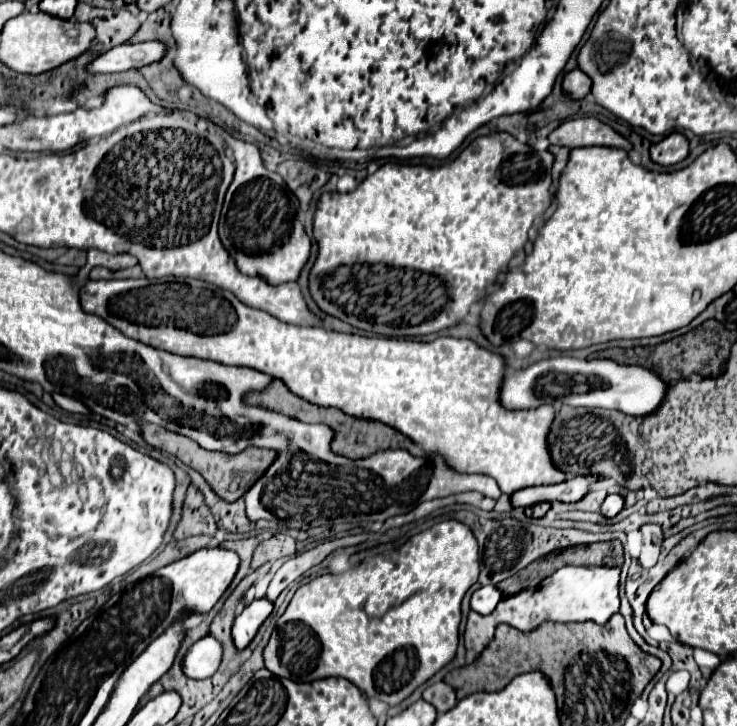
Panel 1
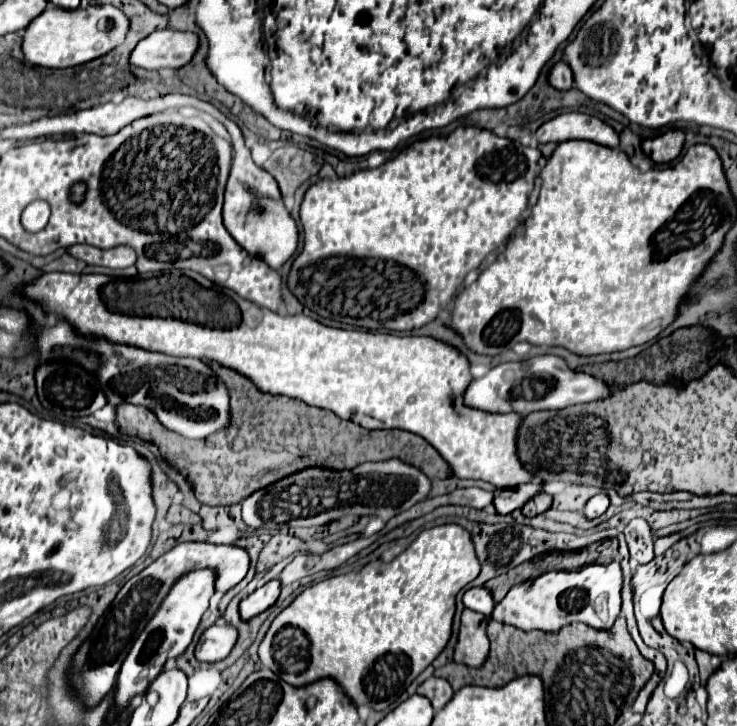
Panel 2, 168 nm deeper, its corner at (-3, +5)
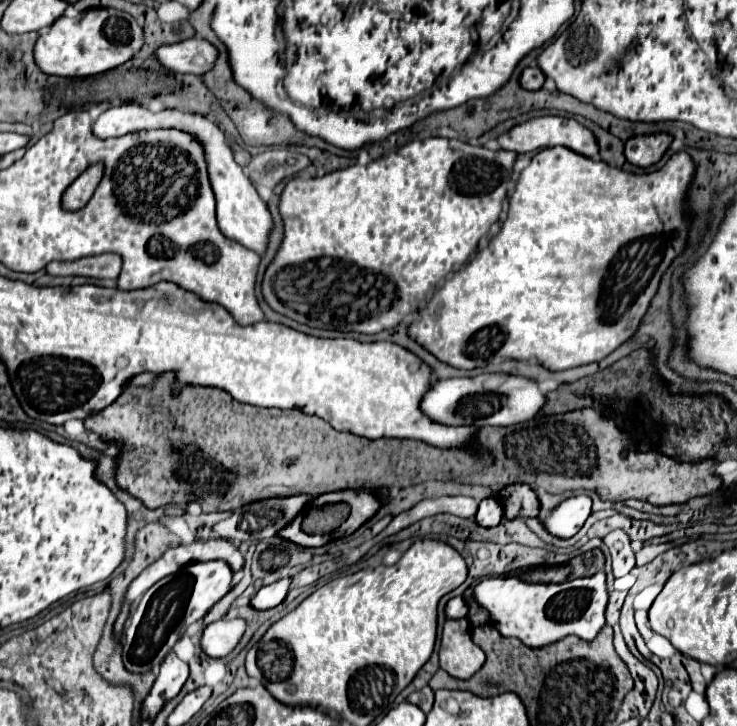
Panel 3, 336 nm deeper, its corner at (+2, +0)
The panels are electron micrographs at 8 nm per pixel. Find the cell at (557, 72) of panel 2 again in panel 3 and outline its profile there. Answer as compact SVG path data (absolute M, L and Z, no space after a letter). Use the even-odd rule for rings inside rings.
M525 67L521 73L521 87L529 89L529 91L537 91L541 89L545 83L545 75L541 73L539 67Z

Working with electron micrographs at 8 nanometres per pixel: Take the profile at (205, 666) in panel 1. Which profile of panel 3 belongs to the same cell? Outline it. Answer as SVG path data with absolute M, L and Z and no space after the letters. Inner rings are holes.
M219 619L205 627L201 649L207 657L227 657L245 631L243 619Z

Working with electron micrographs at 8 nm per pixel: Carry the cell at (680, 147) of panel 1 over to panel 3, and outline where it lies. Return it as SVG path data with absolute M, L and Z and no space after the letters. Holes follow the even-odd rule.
M655 133L655 135L641 135L641 137L631 137L625 143L625 157L629 163L637 167L651 167L669 149L673 137L667 133Z

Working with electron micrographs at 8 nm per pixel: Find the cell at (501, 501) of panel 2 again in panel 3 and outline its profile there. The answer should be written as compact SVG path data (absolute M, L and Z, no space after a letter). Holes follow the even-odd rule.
M487 497L479 503L477 523L483 527L495 527L503 515L505 515L505 509L503 509L501 501L497 501L495 497Z

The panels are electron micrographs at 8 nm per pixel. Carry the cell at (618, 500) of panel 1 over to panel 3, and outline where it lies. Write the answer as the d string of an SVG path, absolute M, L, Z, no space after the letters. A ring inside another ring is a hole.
M575 495L563 501L551 515L543 519L545 527L557 537L573 537L591 515L591 497Z

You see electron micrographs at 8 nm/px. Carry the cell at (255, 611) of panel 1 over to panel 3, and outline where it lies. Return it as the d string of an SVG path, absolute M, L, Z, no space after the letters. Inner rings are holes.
M281 579L277 583L271 583L267 587L261 587L257 591L257 595L251 599L251 607L253 609L259 609L259 611L277 607L285 599L285 595L289 591L289 583L291 583L291 579Z

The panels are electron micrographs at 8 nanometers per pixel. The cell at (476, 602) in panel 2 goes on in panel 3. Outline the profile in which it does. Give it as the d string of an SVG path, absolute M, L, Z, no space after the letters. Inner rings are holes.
M453 597L447 607L445 607L445 613L449 619L461 619L461 617L467 617L467 605L465 605L465 599L463 597Z

